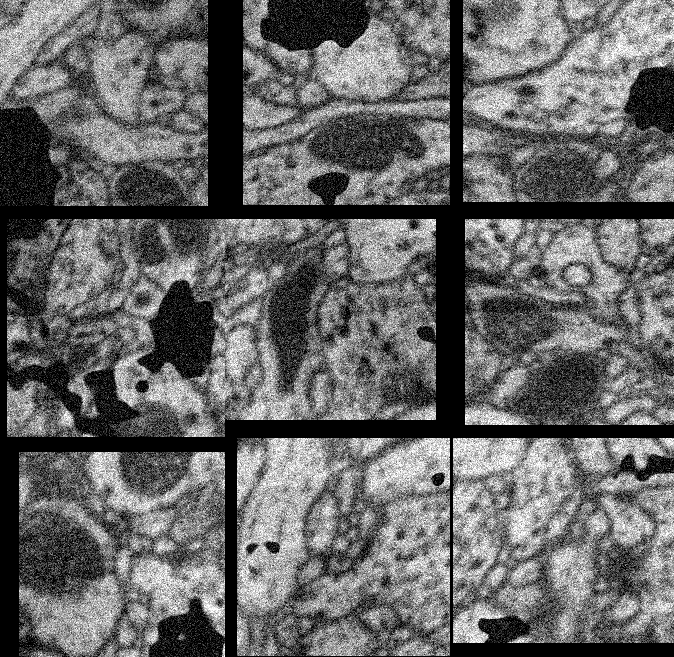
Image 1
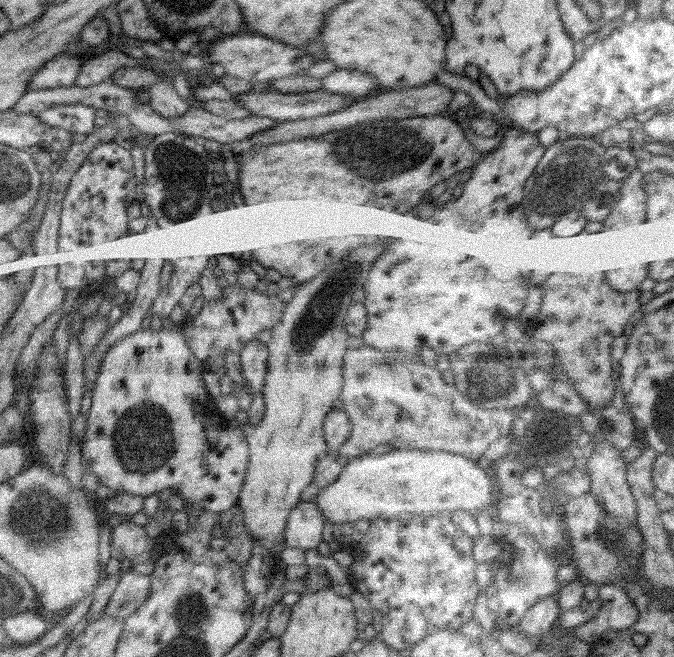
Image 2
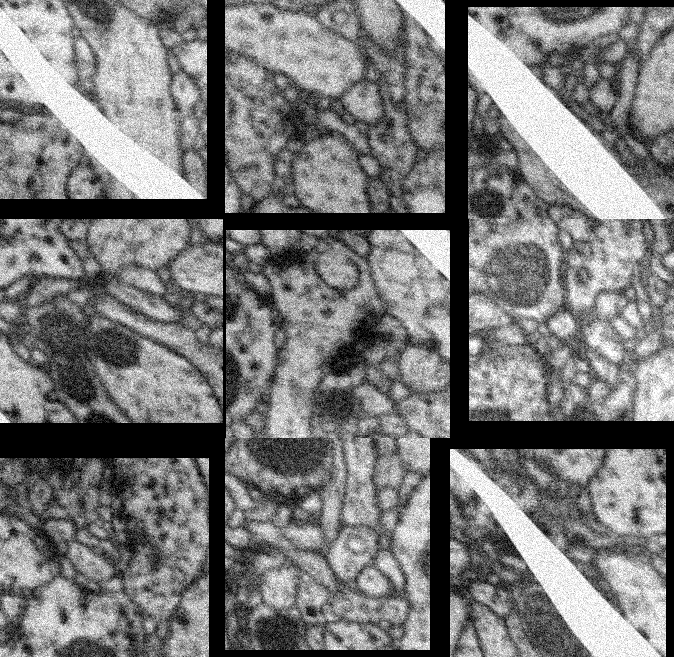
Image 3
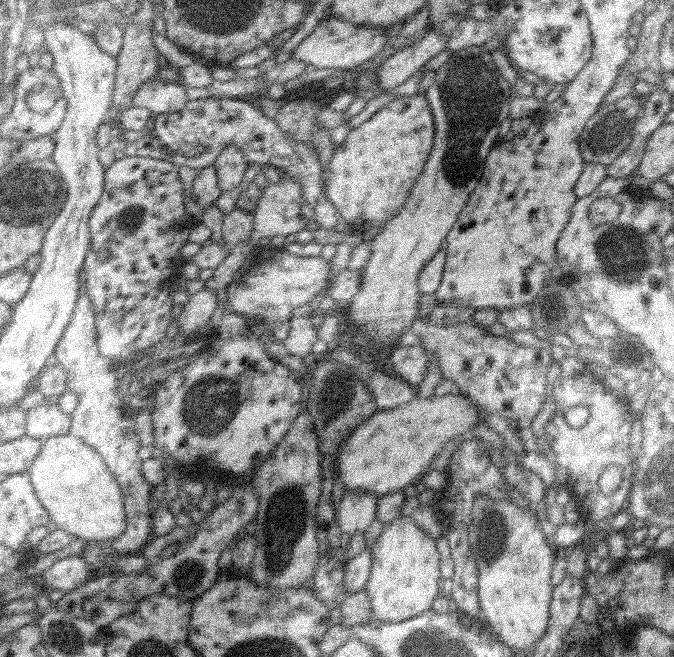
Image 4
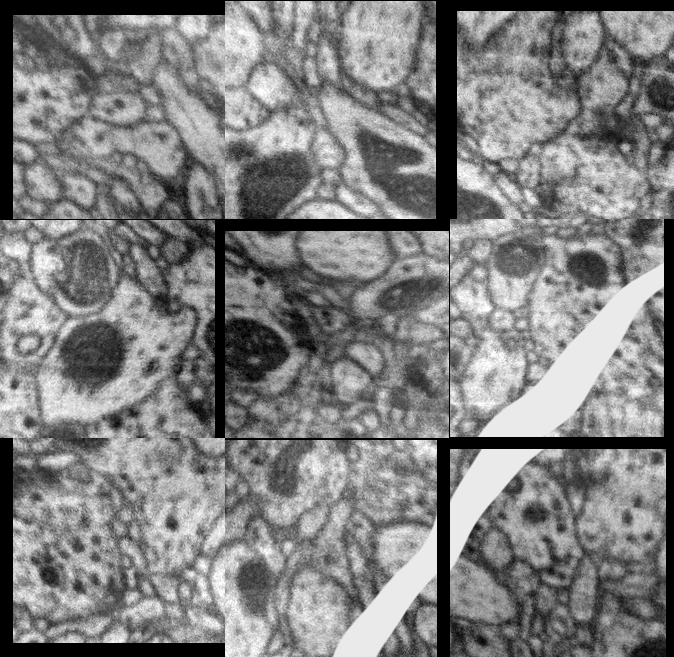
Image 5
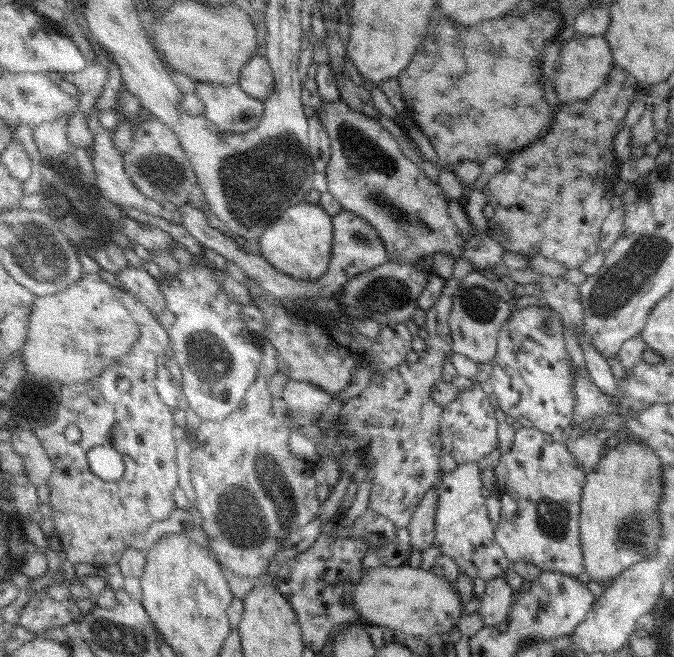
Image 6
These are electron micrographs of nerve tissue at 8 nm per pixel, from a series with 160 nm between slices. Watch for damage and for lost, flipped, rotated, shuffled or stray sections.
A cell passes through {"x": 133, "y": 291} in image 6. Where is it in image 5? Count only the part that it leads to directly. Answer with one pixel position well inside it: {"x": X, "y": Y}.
{"x": 147, "y": 274}

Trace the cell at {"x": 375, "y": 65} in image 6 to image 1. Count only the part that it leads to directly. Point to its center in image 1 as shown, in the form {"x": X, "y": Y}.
{"x": 358, "y": 58}

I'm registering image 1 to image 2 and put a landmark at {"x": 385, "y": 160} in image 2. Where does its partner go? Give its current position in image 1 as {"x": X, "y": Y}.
{"x": 371, "y": 146}

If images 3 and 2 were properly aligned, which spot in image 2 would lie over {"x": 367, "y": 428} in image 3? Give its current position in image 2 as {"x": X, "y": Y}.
{"x": 532, "y": 452}

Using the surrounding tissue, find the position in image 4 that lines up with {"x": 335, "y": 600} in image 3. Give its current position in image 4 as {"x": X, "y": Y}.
{"x": 171, "y": 144}

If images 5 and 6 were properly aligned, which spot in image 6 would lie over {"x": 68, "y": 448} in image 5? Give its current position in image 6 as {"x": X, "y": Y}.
{"x": 23, "y": 425}

